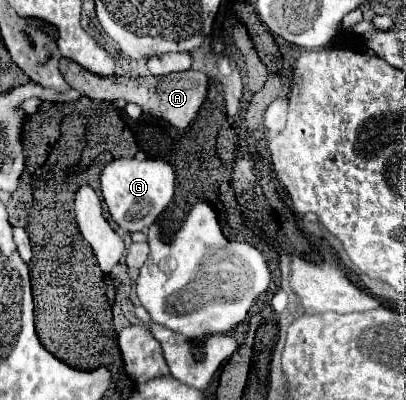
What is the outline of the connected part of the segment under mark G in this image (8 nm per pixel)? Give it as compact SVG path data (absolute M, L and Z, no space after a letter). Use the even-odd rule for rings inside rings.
M119 158L111 160L101 172L101 194L111 218L127 232L145 232L167 208L175 192L175 172L163 160Z

